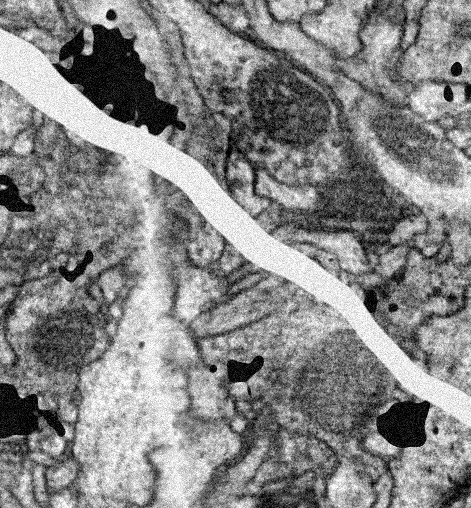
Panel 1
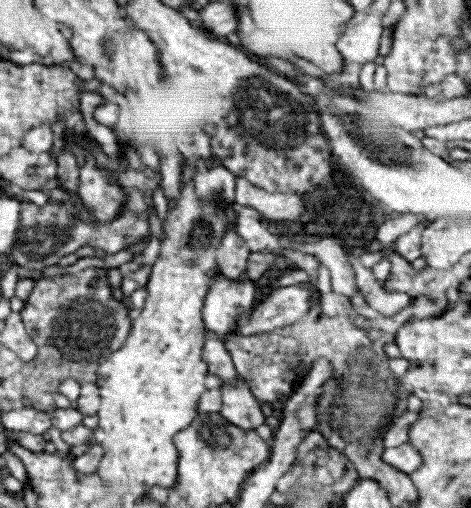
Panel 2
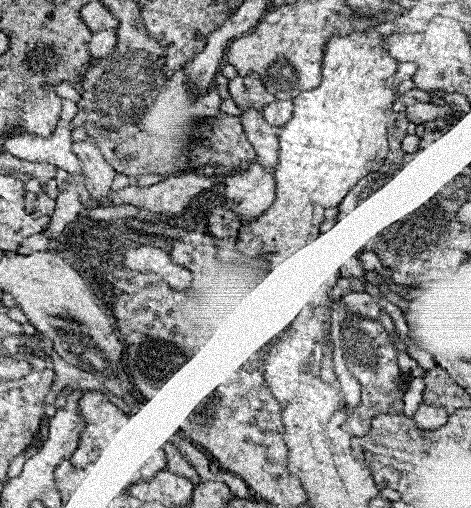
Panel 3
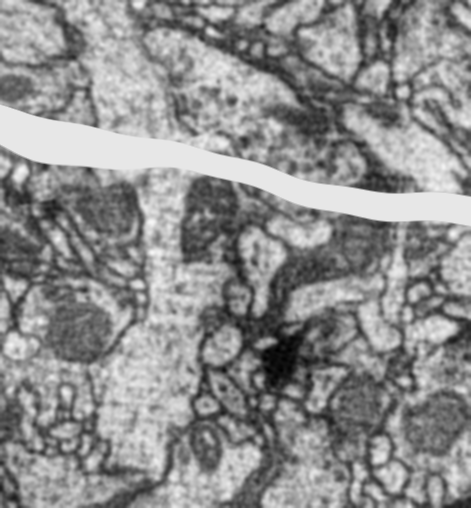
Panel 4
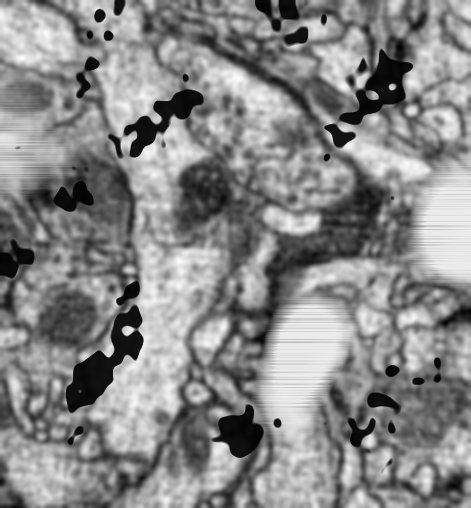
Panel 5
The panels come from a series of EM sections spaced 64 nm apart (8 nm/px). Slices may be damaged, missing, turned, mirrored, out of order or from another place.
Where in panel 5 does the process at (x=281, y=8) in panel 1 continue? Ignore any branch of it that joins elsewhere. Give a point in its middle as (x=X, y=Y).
(x=320, y=29)

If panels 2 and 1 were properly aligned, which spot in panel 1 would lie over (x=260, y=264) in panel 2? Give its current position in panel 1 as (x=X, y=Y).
(x=234, y=257)

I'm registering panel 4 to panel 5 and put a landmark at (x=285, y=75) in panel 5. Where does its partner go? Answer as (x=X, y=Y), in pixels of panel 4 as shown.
(x=276, y=61)

